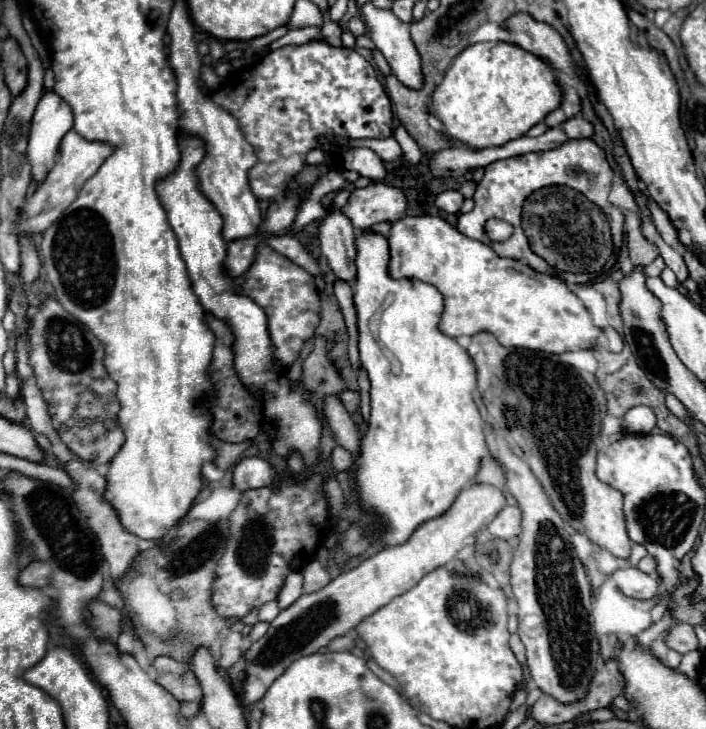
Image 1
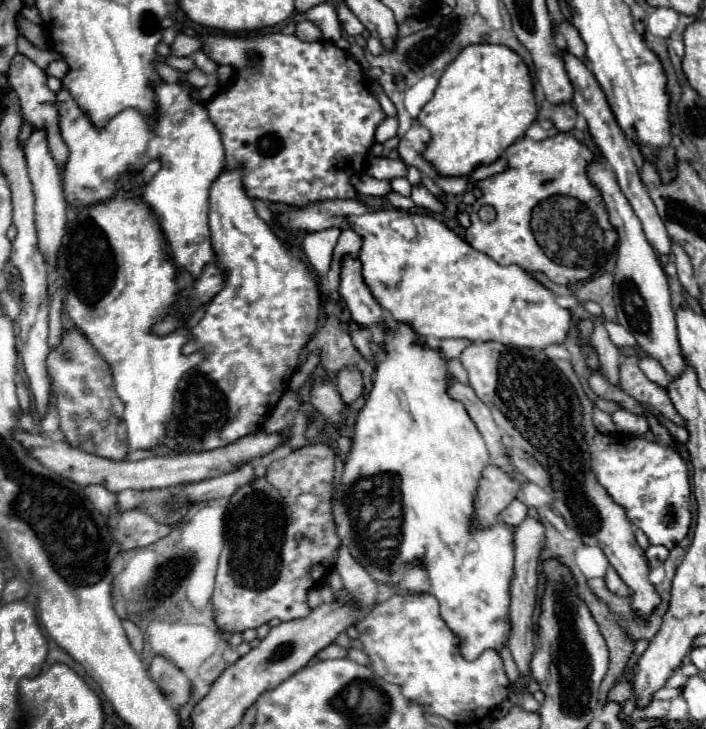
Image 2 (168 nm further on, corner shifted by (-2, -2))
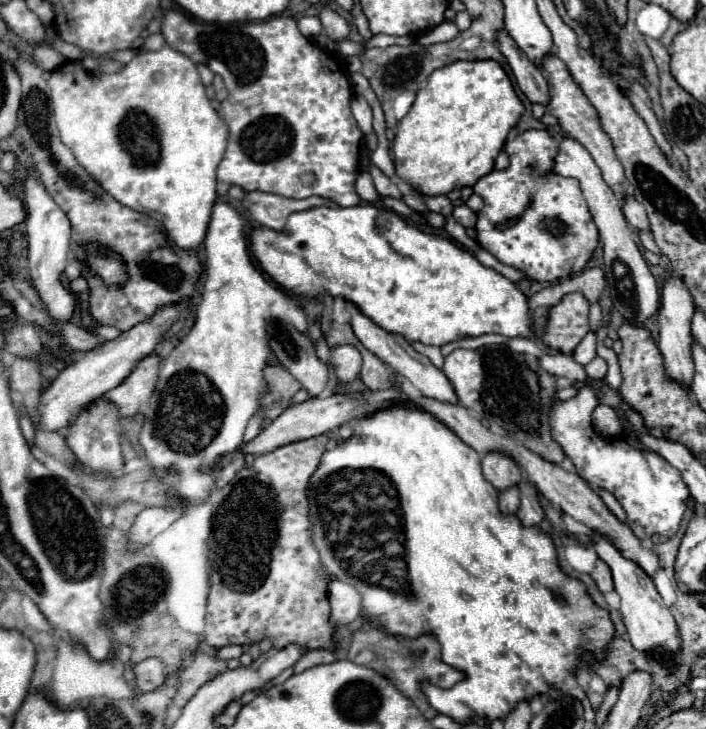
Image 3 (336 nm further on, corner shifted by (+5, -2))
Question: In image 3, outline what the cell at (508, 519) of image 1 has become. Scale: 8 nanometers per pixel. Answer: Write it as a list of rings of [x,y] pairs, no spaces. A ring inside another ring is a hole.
[[[513,486],[511,490],[505,490],[499,494],[499,510],[503,516],[515,514],[521,506],[521,498],[519,498],[519,490]]]

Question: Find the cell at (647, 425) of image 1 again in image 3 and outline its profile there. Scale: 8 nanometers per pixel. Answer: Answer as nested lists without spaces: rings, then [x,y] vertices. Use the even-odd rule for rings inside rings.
[[[597,406],[593,412],[593,426],[603,436],[617,436],[623,432],[623,420],[609,406]]]

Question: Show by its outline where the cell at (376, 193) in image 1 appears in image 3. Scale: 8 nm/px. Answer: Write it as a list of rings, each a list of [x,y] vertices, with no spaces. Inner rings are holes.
[[[249,192],[243,198],[243,208],[249,212],[249,216],[253,220],[257,220],[261,226],[277,230],[277,232],[285,232],[285,222],[287,222],[289,214],[317,208],[317,206],[335,208],[337,204],[333,200],[321,198],[321,196],[293,200],[293,198],[283,198],[283,196],[265,194],[265,192]]]

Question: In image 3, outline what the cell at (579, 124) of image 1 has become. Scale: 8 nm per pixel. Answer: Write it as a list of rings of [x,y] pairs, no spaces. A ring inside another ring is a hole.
[[[505,30],[499,32],[499,48],[505,54],[511,72],[517,80],[517,86],[521,88],[521,92],[533,102],[533,104],[541,104],[547,106],[549,104],[549,84],[543,76],[543,72],[525,58],[523,50],[509,38],[509,34],[505,34]]]

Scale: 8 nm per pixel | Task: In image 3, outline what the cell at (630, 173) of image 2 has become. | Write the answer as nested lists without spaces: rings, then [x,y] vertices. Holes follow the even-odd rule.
[[[625,194],[625,198],[621,202],[623,202],[623,214],[625,214],[629,226],[633,226],[637,232],[649,230],[649,218],[647,218],[641,202],[637,202],[637,198],[633,194]]]

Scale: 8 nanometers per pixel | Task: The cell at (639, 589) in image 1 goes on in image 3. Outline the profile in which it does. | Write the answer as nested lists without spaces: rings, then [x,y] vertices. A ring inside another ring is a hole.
[[[597,560],[597,566],[595,566],[595,570],[591,572],[591,578],[595,580],[595,584],[599,586],[599,590],[601,590],[603,594],[607,594],[607,592],[613,590],[611,570],[609,570],[609,566],[607,566],[603,560]]]

